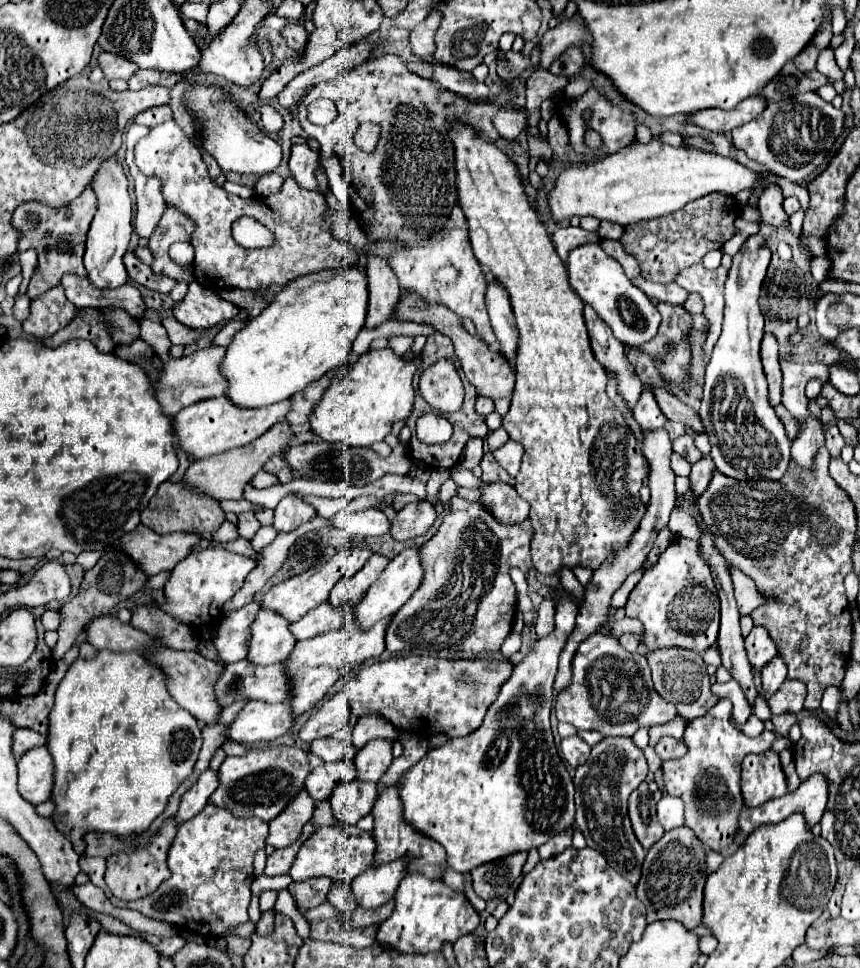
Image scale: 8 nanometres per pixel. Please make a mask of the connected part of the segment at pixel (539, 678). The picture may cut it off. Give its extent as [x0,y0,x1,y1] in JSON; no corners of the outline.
[400,596,576,872]

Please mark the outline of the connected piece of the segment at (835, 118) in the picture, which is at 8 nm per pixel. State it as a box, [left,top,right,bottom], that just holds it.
[732,92,844,182]

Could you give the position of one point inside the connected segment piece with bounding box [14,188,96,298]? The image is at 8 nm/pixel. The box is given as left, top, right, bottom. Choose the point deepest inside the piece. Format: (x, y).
(59, 235)

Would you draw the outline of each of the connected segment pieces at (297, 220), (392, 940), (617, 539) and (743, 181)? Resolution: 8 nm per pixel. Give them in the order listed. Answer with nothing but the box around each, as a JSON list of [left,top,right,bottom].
[[136,120,359,292],[376,874,480,952],[448,122,648,576],[550,136,764,226]]

